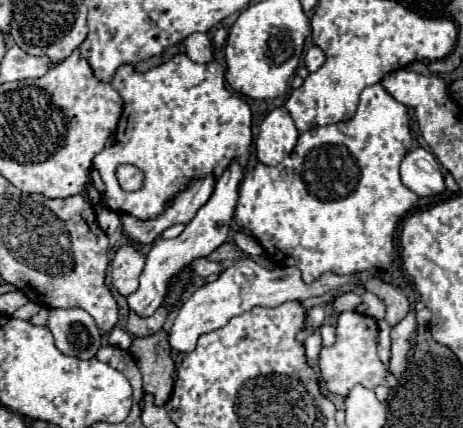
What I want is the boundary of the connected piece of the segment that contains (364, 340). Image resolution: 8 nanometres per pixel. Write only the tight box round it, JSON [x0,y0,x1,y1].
[319,312,385,396]

